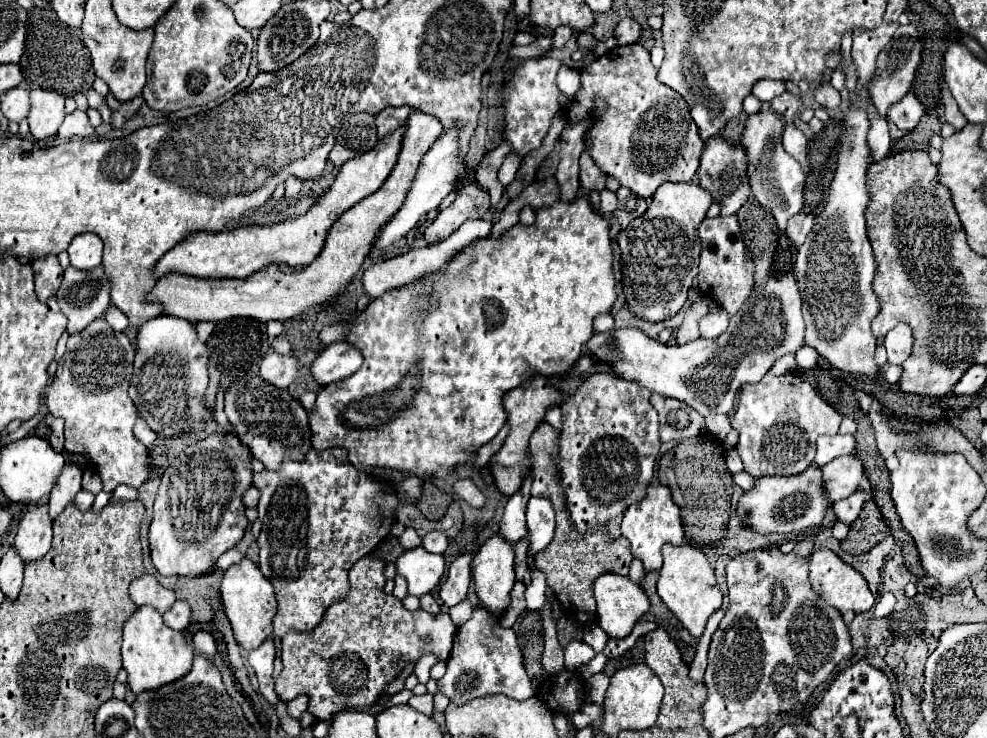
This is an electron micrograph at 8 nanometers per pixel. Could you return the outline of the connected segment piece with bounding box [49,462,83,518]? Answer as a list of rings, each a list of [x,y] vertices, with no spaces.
[[[65,462],[61,474],[55,480],[55,486],[51,490],[51,498],[49,498],[49,516],[57,516],[59,512],[63,512],[63,508],[77,496],[77,492],[81,490],[81,468],[73,462]]]

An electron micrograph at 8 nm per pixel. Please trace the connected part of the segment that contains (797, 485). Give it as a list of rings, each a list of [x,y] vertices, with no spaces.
[[[811,464],[811,468],[807,468],[807,472],[799,476],[761,476],[755,480],[755,486],[751,490],[743,492],[737,502],[739,518],[747,528],[759,534],[789,534],[819,526],[827,508],[829,504],[823,496],[823,480],[819,476],[817,464]]]

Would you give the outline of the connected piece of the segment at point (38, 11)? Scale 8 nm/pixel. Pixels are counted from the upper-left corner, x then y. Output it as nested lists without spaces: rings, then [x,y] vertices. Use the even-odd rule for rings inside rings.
[[[33,8],[27,12],[27,38],[25,50],[19,60],[25,86],[53,90],[63,96],[75,96],[77,92],[87,92],[93,88],[95,72],[91,66],[89,50],[83,44],[81,28],[71,28],[63,24],[53,8]]]

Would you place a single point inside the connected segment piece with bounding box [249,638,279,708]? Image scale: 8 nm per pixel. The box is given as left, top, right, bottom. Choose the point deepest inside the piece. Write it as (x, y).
(262, 658)

